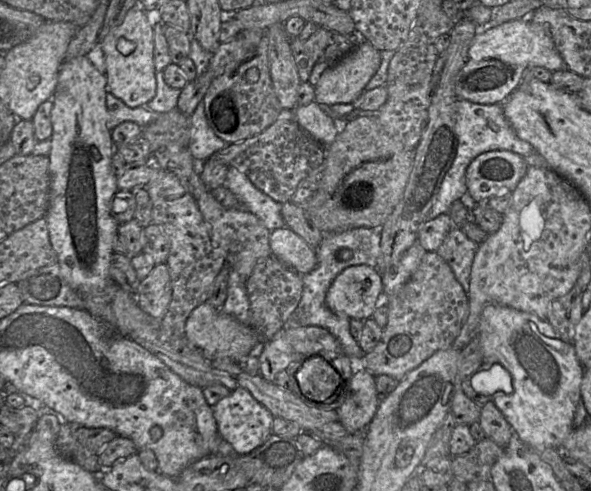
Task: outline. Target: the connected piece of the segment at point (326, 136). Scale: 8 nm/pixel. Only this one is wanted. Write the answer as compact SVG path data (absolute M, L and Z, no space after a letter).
M315 101L307 105L296 106L294 113L299 125L316 140L328 147L340 130L332 118L325 114Z

